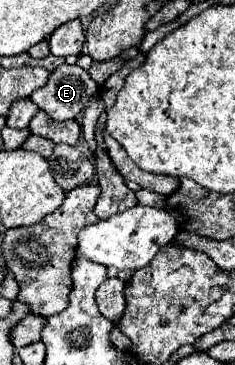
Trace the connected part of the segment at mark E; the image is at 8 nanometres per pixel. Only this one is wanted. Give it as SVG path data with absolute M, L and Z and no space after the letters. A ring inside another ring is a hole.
M59 65L45 87L33 91L33 103L43 109L55 121L75 119L87 107L89 97L99 91L99 85L91 79L89 71L79 65Z

